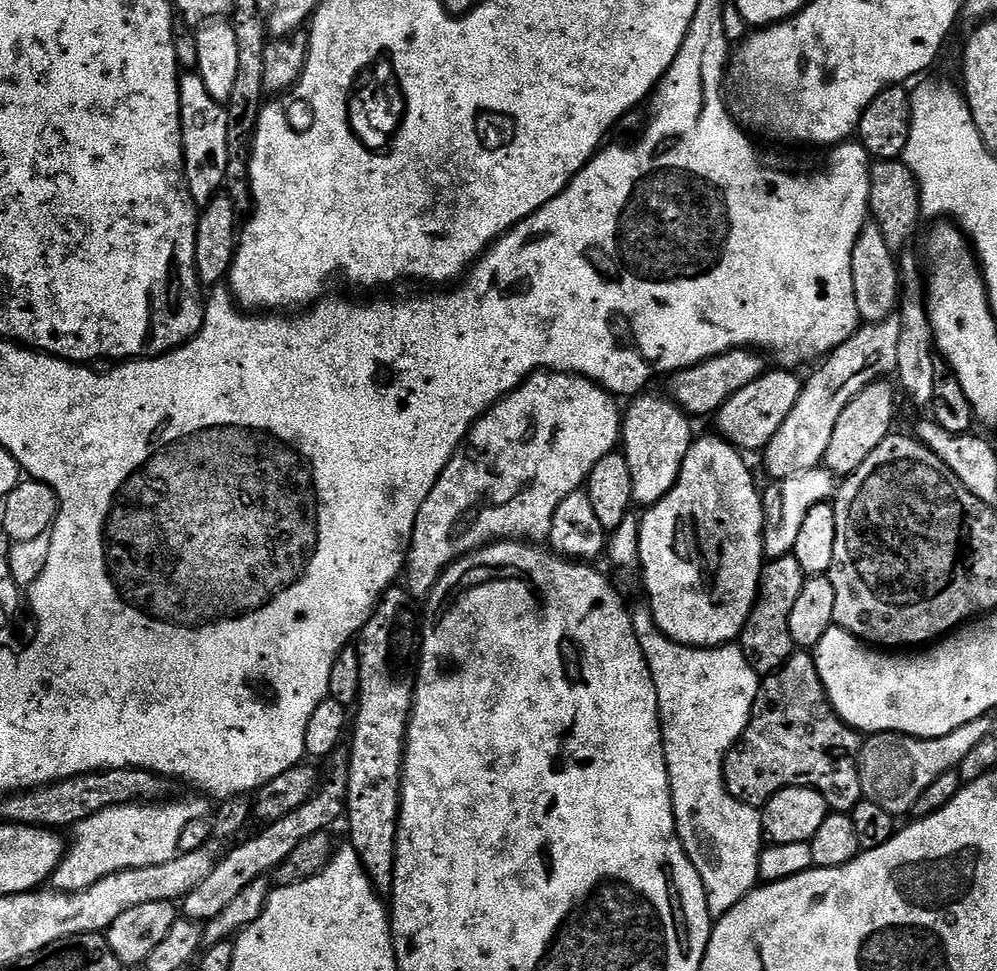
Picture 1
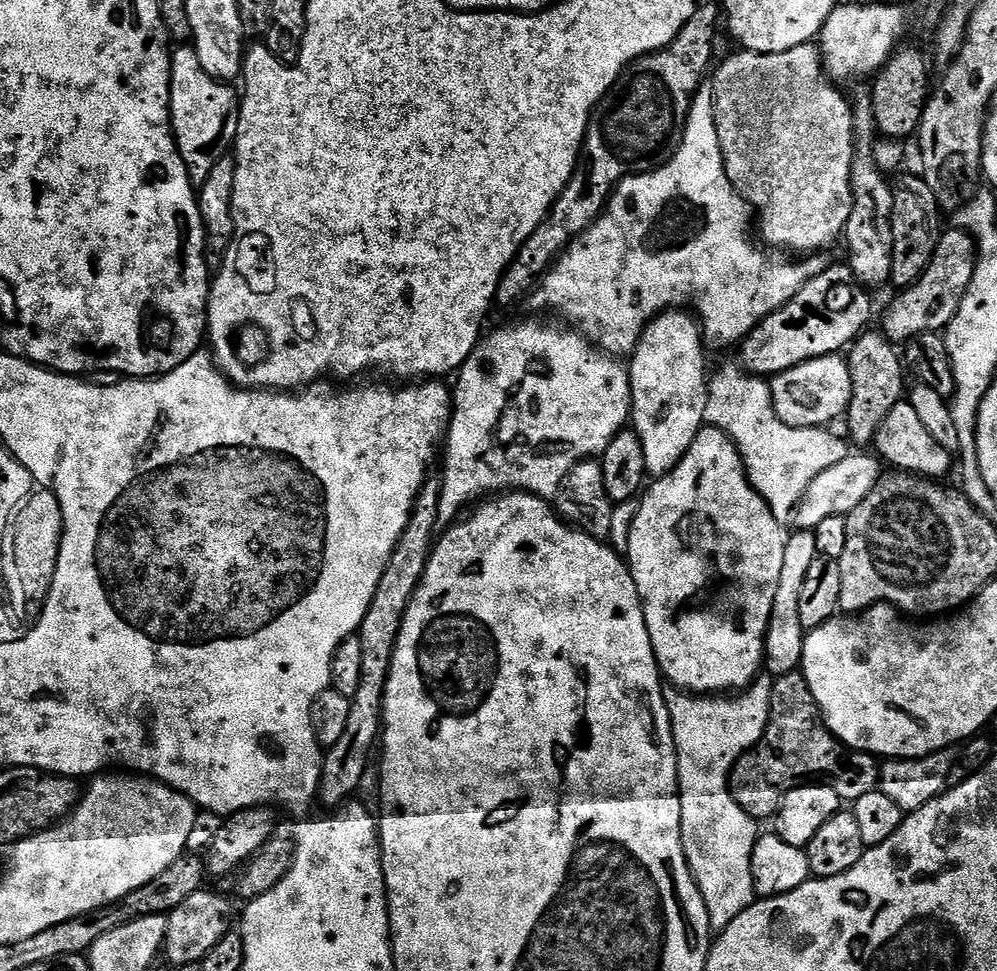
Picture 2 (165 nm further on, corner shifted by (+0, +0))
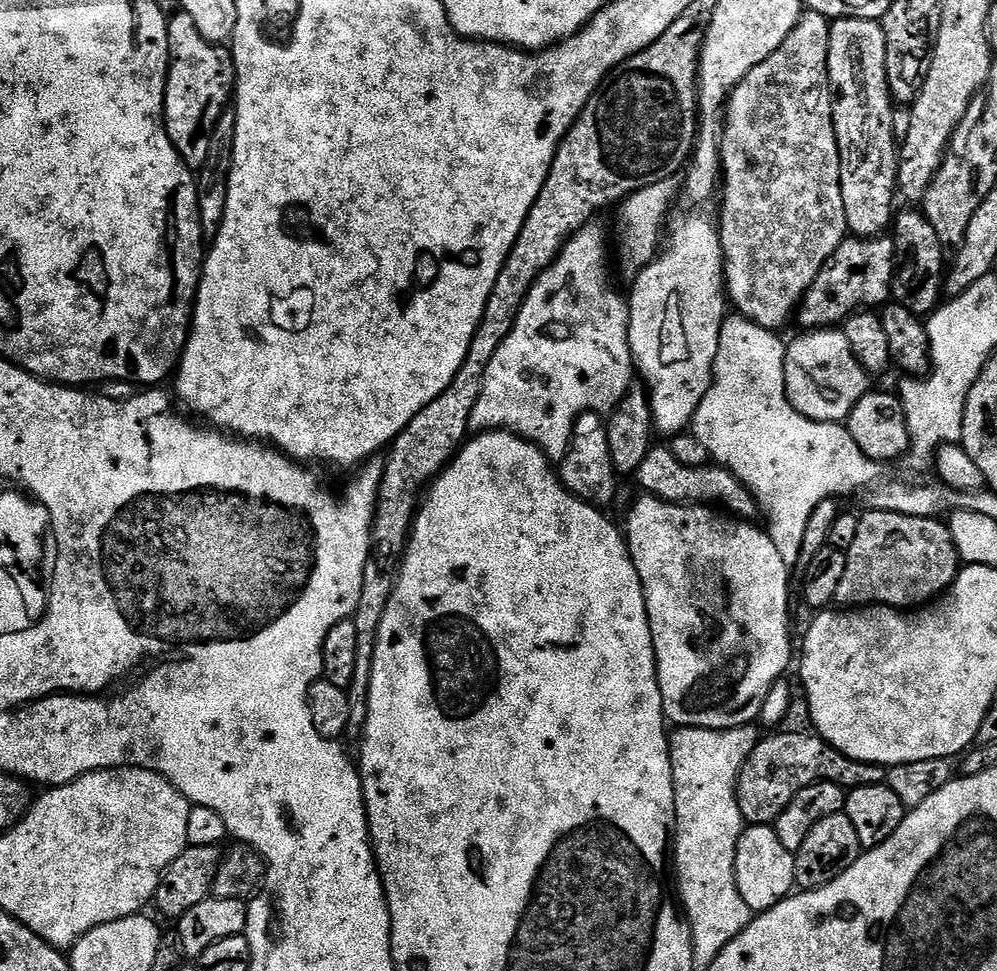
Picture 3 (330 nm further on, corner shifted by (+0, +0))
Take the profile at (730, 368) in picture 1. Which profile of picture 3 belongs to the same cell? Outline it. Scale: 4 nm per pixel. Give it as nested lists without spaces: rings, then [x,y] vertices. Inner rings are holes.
[[[891,235],[845,238],[800,302],[798,320],[800,316],[801,329],[832,330],[843,325],[857,310],[872,310],[889,303],[896,270],[896,242]]]

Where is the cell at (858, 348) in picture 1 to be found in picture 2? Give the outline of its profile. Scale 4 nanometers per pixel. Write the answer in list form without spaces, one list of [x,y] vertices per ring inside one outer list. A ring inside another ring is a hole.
[[[955,226],[941,231],[940,241],[930,258],[930,264],[909,288],[903,289],[900,296],[888,308],[884,316],[882,331],[893,342],[907,342],[923,332],[943,333],[948,323],[958,314],[958,306],[962,306],[962,298],[966,298],[966,290],[970,290],[970,282],[974,278],[976,265],[976,242],[971,234]]]

